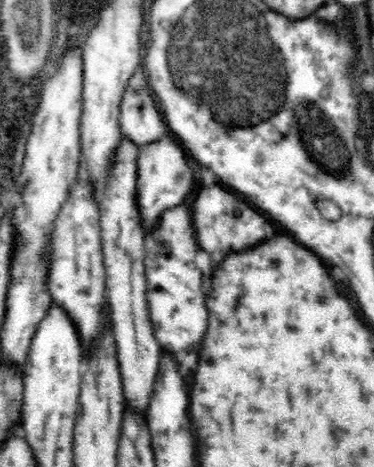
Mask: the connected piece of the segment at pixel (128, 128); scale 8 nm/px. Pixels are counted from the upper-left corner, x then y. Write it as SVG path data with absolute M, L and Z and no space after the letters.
M137 70L125 88L120 105L119 127L124 138L135 146L154 143L169 132L168 123L164 120L164 116L160 115L160 108L156 107L152 91L144 80L144 71Z

